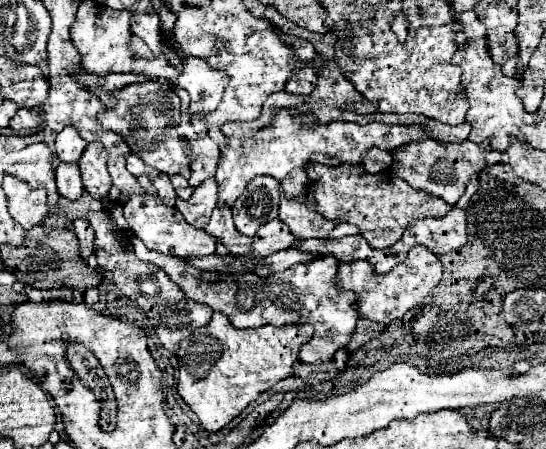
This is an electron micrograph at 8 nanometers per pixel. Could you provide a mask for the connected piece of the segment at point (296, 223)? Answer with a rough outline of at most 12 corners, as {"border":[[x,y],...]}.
{"border":[[285,200],[279,218],[295,238],[329,238],[339,224],[311,200]]}

